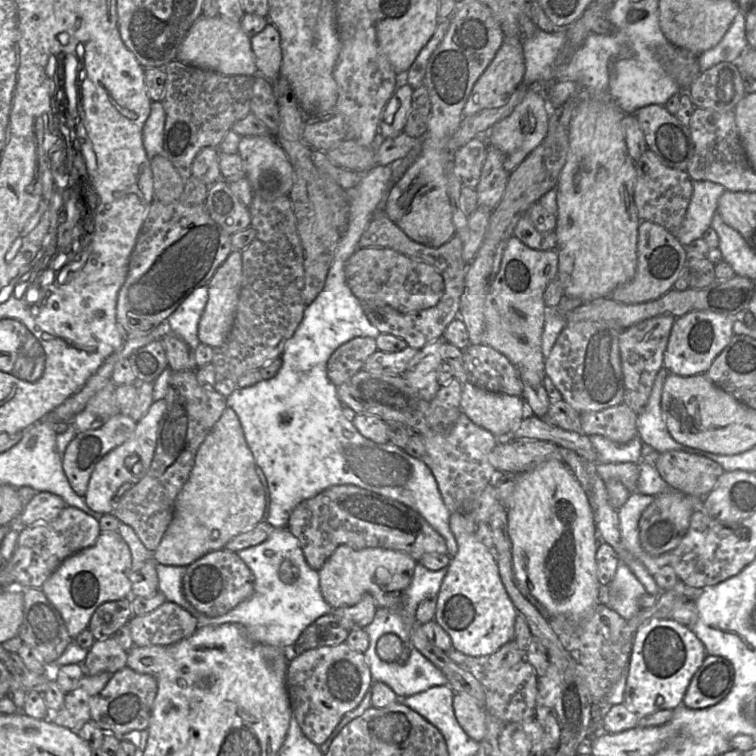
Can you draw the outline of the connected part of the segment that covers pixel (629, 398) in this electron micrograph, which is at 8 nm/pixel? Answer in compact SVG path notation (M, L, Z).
M660 315L649 318L623 330L619 337L619 352L624 378L624 405L640 415L649 400L655 378L663 367L666 350L675 317Z

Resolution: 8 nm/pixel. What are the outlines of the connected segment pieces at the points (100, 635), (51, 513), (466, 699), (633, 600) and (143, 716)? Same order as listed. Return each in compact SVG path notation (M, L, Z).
M130 598L104 602L94 611L88 630L95 640L105 640L127 624L132 616Z
M37 492L24 506L17 521L9 523L11 528L24 528L35 523L55 519L66 507L65 501L50 492Z
M455 693L453 708L456 719L463 730L473 740L480 743L486 734L488 713L473 697L466 693Z
M619 563L614 579L608 585L606 606L617 612L625 620L630 620L640 610L639 598L648 593L643 584L629 568Z
M124 667L114 673L103 690L90 701L91 721L105 734L123 737L133 731L145 731L148 728L158 685L155 677L141 674Z

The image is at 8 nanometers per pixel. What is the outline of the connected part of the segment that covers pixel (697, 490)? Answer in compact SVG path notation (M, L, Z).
M677 450L660 453L655 467L672 490L700 499L724 473L721 465L709 458Z

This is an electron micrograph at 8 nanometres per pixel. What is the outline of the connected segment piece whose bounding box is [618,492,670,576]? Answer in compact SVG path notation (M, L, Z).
M633 492L623 506L618 509L621 540L625 548L644 565L652 576L662 566L669 565L670 562L670 559L664 559L667 552L652 556L641 547L639 541L639 519L654 498L655 496Z

